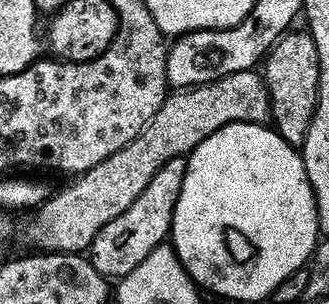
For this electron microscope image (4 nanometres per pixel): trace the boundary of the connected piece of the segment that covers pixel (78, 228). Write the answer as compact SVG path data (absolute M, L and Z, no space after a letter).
M257 70L241 71L240 73L228 73L228 77L220 77L211 83L205 83L202 87L187 87L185 89L174 89L167 94L166 99L156 109L152 121L140 129L140 133L124 149L116 149L112 157L100 161L100 165L92 165L92 169L82 172L67 185L63 191L58 191L49 196L46 202L41 204L33 212L34 217L26 227L26 239L31 243L31 248L47 251L64 251L67 253L82 253L89 248L90 243L112 221L112 217L120 217L136 197L140 197L144 185L152 181L156 169L160 165L172 161L177 155L189 156L200 141L204 141L212 133L216 133L224 125L233 123L261 123L265 124L270 119L270 98L266 88L265 78Z

